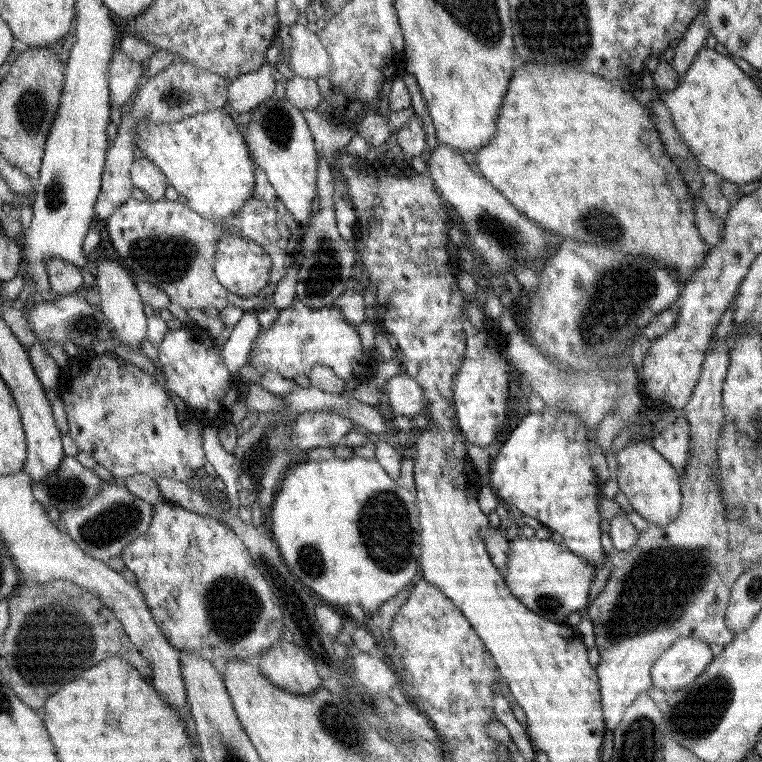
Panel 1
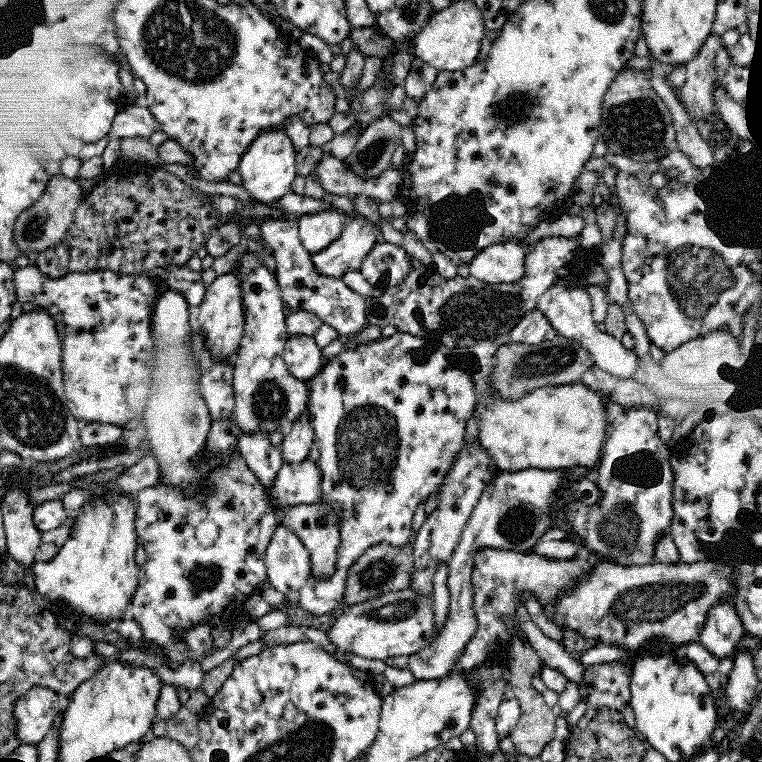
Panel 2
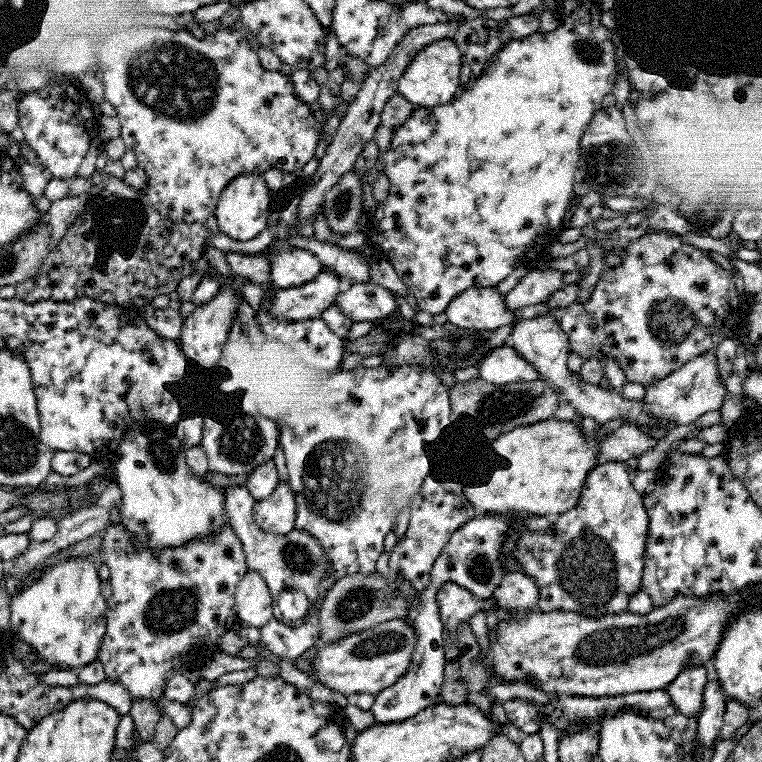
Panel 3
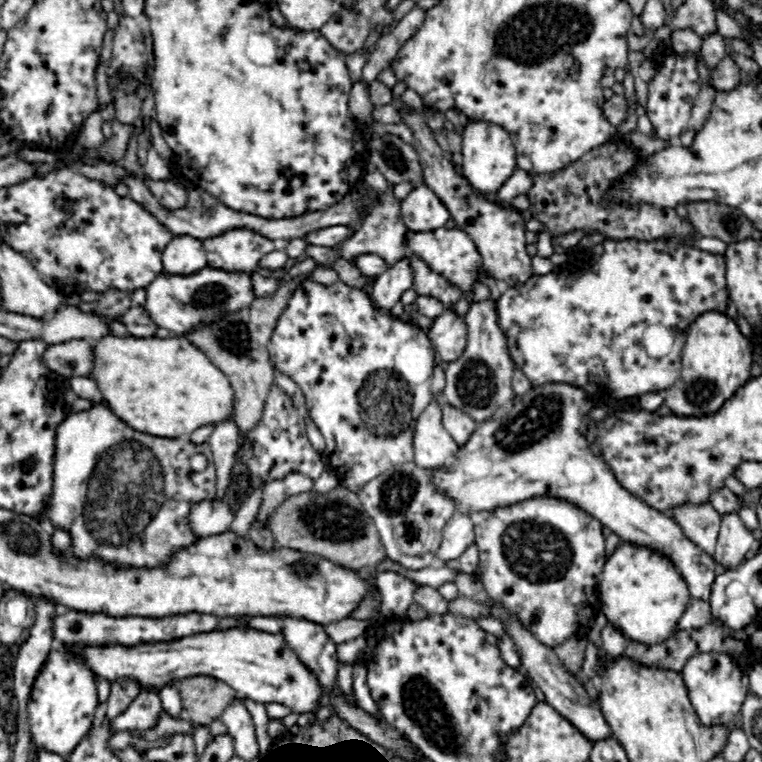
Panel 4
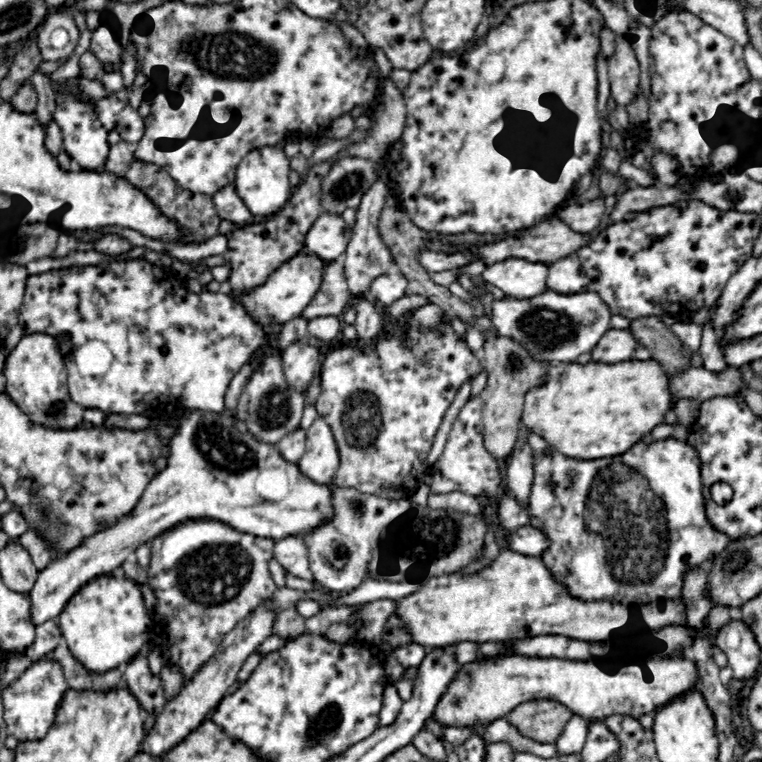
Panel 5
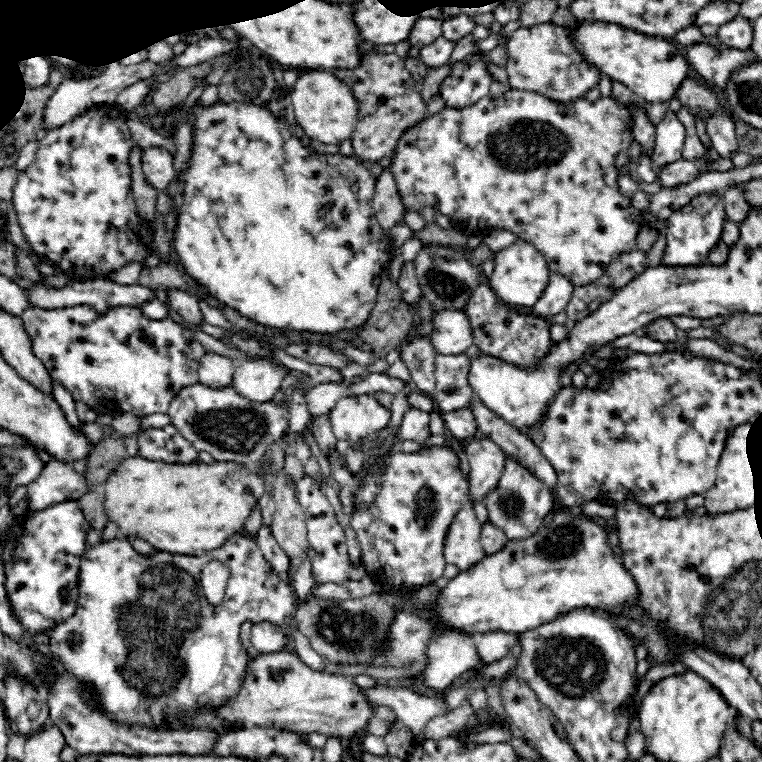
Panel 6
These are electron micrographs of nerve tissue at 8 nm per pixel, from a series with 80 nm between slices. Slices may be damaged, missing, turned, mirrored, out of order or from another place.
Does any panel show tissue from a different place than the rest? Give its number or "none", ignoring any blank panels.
1

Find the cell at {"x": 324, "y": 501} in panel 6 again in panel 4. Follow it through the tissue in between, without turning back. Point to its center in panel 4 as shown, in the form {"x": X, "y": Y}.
{"x": 279, "y": 446}

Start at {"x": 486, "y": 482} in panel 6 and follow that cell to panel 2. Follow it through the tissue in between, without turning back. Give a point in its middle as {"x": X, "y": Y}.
{"x": 303, "y": 355}

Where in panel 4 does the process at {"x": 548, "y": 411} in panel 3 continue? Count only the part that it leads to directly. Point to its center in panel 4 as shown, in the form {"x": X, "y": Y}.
{"x": 236, "y": 344}

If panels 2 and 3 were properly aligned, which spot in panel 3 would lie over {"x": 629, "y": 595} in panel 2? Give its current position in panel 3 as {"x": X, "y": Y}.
{"x": 597, "y": 637}

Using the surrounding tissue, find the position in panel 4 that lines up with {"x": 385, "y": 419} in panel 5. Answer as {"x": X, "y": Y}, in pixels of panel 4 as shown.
{"x": 365, "y": 397}

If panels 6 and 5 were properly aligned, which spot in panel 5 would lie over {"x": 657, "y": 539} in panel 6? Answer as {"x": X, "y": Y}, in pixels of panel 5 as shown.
{"x": 127, "y": 450}

